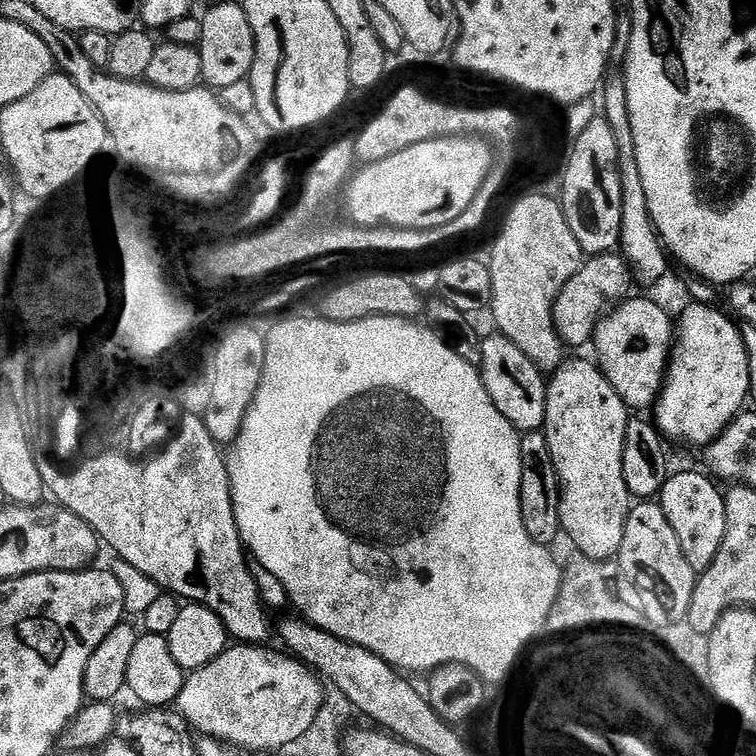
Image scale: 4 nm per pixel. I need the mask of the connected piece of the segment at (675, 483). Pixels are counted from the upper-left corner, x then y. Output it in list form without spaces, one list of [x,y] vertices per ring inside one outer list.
[[[673,471],[668,481],[660,487],[658,497],[660,509],[666,514],[670,526],[674,526],[674,534],[678,534],[686,562],[690,562],[697,574],[712,565],[726,532],[725,493],[716,489],[717,481],[711,475],[705,475],[700,472]]]

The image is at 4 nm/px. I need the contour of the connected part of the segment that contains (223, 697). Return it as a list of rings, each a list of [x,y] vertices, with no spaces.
[[[262,644],[231,645],[214,662],[195,669],[185,679],[176,703],[177,711],[197,733],[200,731],[201,735],[220,740],[229,747],[254,752],[285,749],[312,726],[316,714],[326,701],[326,691],[317,673],[295,657],[280,652]]]

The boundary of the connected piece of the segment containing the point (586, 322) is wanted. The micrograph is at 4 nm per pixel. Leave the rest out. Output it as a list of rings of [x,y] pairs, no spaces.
[[[615,251],[600,255],[589,255],[580,265],[580,272],[562,286],[552,307],[552,321],[556,332],[569,349],[580,348],[591,341],[596,332],[596,324],[610,306],[623,301],[629,295],[628,287],[634,284],[634,272],[623,255]]]

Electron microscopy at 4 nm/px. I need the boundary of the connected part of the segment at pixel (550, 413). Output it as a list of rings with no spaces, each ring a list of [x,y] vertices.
[[[565,359],[564,363],[551,373],[546,384],[548,393],[542,437],[544,436],[545,442],[548,443],[548,452],[552,455],[552,468],[560,479],[558,508],[560,504],[560,524],[564,527],[565,534],[572,539],[575,551],[579,555],[596,560],[611,560],[620,555],[628,511],[634,503],[634,497],[628,491],[626,478],[622,474],[622,450],[630,409],[622,402],[618,390],[610,386],[599,367],[589,360]]]

